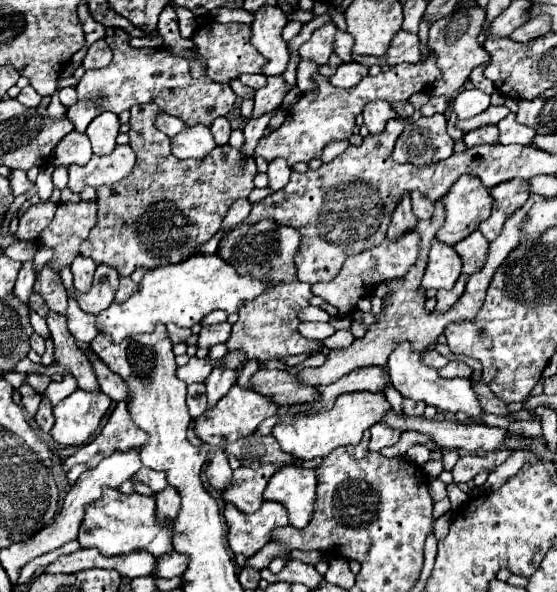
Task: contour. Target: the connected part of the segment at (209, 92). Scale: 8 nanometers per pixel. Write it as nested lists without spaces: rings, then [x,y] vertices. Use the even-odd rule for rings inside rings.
[[[121,28],[115,30],[113,38],[107,36],[107,42],[113,50],[111,64],[101,70],[85,72],[83,80],[75,86],[77,102],[67,110],[67,116],[77,132],[85,132],[89,122],[105,110],[121,114],[135,104],[152,102],[165,114],[185,120],[187,126],[211,126],[211,122],[219,116],[225,116],[237,100],[229,84],[217,84],[209,78],[191,78],[187,58],[173,56],[165,52],[165,48],[131,48],[129,34]],[[127,66],[131,66],[131,70],[127,70]]]

